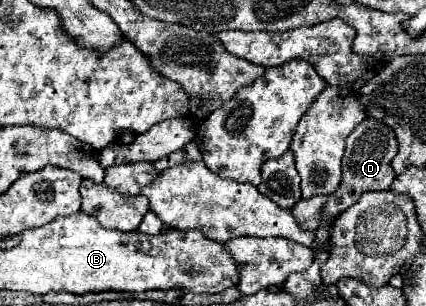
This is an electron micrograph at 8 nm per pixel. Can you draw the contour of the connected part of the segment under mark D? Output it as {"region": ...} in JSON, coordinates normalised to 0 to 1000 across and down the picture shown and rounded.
{"region":[[[857,386],[815,451],[815,484],[810,484],[810,510],[805,510],[805,588],[796,601],[796,614],[786,621],[786,634],[768,641],[768,673],[758,673],[758,725],[749,725],[739,771],[749,784],[749,804],[735,804],[735,876],[744,889],[749,869],[758,869],[772,843],[768,817],[763,817],[763,791],[772,778],[772,732],[786,719],[786,706],[796,706],[805,686],[815,686],[824,667],[833,667],[852,627],[871,627],[871,621],[913,621],[918,595],[927,582],[918,523],[932,503],[932,451],[927,431],[904,405],[890,399],[885,386]]]}

